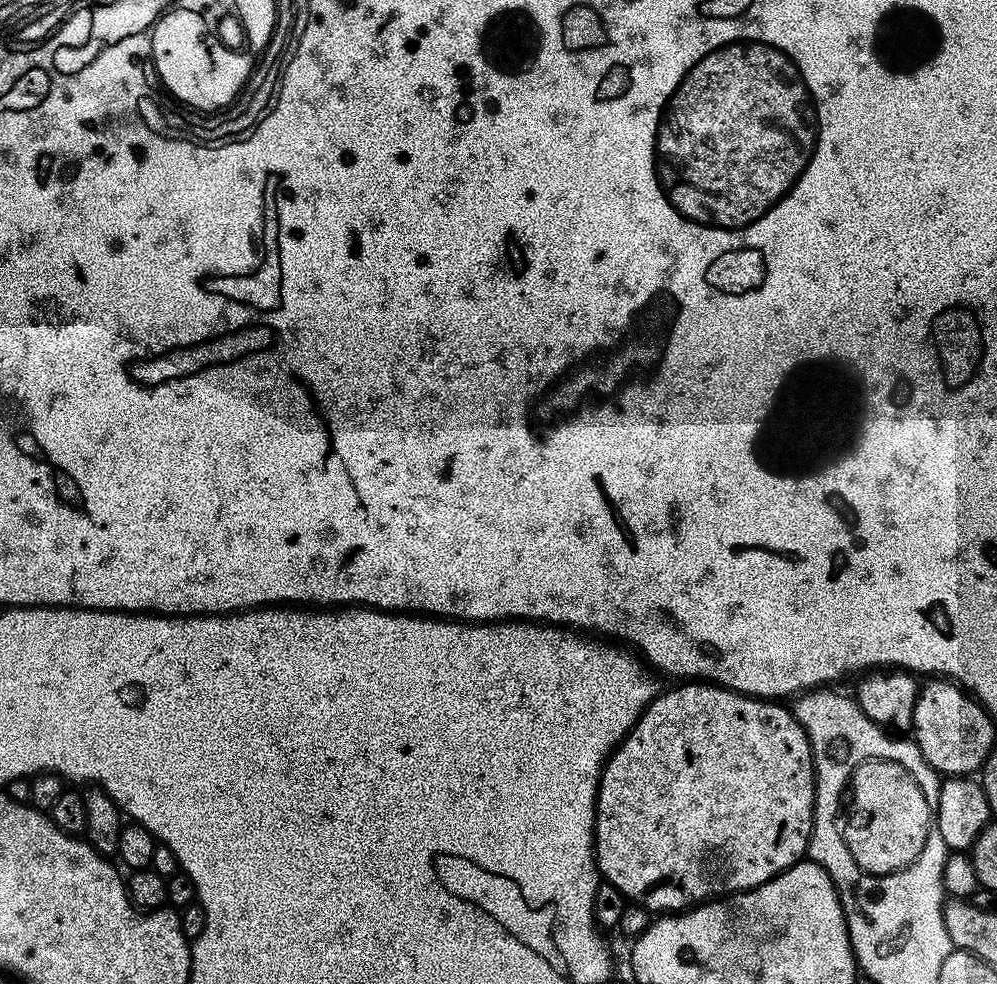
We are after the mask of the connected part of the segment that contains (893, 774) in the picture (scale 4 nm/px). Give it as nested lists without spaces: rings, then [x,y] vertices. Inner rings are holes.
[[[867,760],[855,768],[850,781],[852,802],[842,838],[855,864],[877,878],[899,873],[927,847],[932,832],[932,809],[916,779],[893,760]]]

